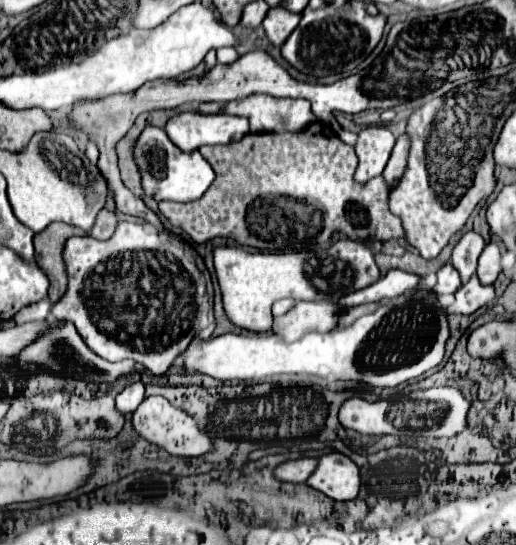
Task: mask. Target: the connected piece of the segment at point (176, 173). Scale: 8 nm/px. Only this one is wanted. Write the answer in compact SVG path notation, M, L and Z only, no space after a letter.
M146 126L136 144L134 144L134 162L142 176L142 190L146 196L152 196L156 202L174 200L174 202L192 202L198 200L214 180L212 166L196 150L192 154L178 150L166 132L158 126Z

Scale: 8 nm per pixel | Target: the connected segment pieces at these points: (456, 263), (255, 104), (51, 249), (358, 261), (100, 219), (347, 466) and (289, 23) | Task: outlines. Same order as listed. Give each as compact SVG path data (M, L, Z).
M464 232L458 244L452 248L452 266L460 272L462 282L468 282L470 276L476 272L478 256L482 254L486 242L476 232Z
M264 94L224 102L222 110L246 116L250 120L250 132L302 132L316 120L308 100L280 100Z
M48 224L44 232L34 234L34 248L36 248L36 264L42 268L42 272L50 280L50 300L56 302L68 284L64 260L62 260L62 248L68 236L84 236L86 232L80 228L72 228L68 224Z
M338 240L330 248L290 254L246 252L238 246L214 250L214 268L222 292L222 304L228 320L244 330L268 332L272 326L272 304L282 298L294 300L330 300L338 302L344 294L366 288L380 278L372 250L364 242Z
M100 210L98 216L96 216L96 222L94 222L94 226L92 226L92 230L88 234L92 234L94 238L106 240L106 238L110 238L114 234L116 224L118 224L118 220L116 220L116 214L114 212Z
M330 452L318 458L316 472L312 472L306 484L332 500L354 500L360 490L360 470L348 456Z
M270 8L262 26L266 30L268 40L274 46L282 46L284 40L292 34L292 30L298 26L300 22L300 14L288 12L286 8Z

